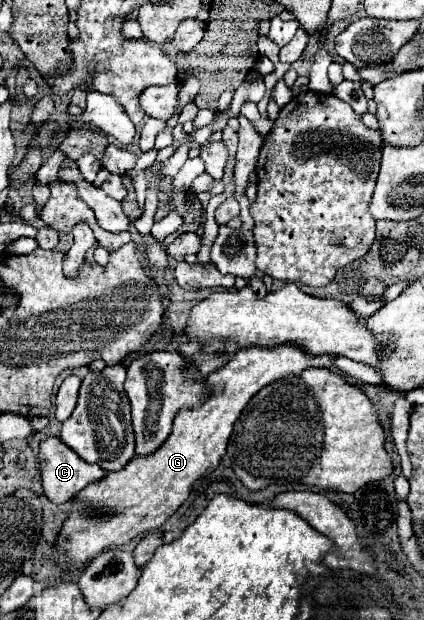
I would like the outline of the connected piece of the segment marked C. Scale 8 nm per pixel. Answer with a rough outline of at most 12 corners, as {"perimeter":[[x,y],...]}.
{"perimeter":[[56,436],[40,442],[44,494],[54,504],[106,476]]}

